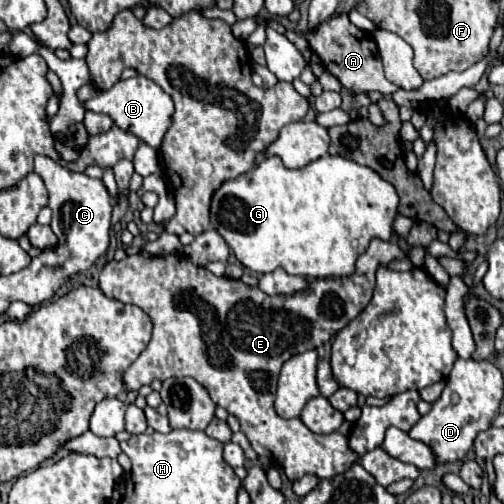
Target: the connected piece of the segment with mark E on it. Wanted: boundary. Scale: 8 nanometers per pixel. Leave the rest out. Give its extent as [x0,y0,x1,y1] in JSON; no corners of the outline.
[99,240,419,486]

